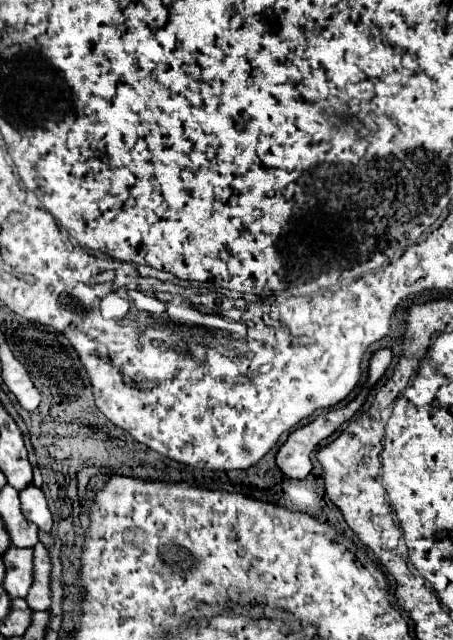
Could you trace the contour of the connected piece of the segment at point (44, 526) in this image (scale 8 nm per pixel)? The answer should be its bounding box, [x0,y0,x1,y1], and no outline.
[19,484,53,532]

